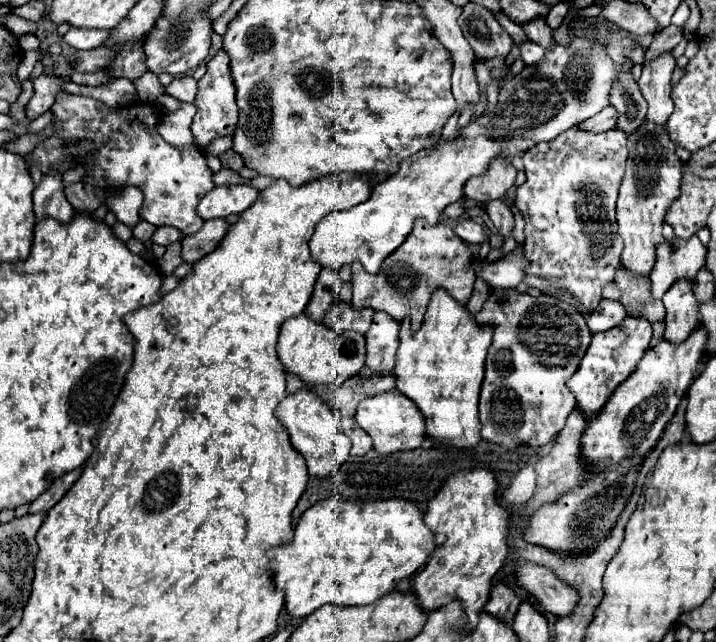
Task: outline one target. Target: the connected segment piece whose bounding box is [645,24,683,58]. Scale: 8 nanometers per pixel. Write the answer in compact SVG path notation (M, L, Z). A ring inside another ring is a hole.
M671 24L671 26L663 28L661 34L653 38L651 46L647 48L647 56L645 56L645 58L655 58L655 56L659 56L661 52L673 50L673 48L681 42L681 38L683 38L683 32L681 32L679 26L673 26L673 24Z

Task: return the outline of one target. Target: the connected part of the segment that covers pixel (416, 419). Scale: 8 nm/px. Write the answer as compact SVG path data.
M389 390L389 392L383 392L373 398L363 400L357 408L355 420L373 438L373 448L379 454L391 454L391 452L399 452L399 450L419 448L425 438L423 414L405 394L401 394L397 390Z

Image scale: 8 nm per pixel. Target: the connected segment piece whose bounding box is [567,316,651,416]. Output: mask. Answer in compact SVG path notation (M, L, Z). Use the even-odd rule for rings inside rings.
M627 316L617 328L597 332L591 336L591 344L589 344L577 372L567 382L569 390L577 398L579 408L587 416L599 412L605 406L607 398L613 394L613 390L633 374L633 370L637 368L645 350L649 348L649 342L651 342L651 322L645 318L635 318L635 316Z

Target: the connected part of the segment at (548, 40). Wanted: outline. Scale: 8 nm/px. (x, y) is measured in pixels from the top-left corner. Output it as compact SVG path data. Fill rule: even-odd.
M535 16L533 20L529 20L529 22L521 24L521 26L523 26L525 34L529 36L529 40L541 44L543 48L549 48L549 44L553 44L553 36L551 36L553 32L547 26L547 22L545 22L543 16Z

